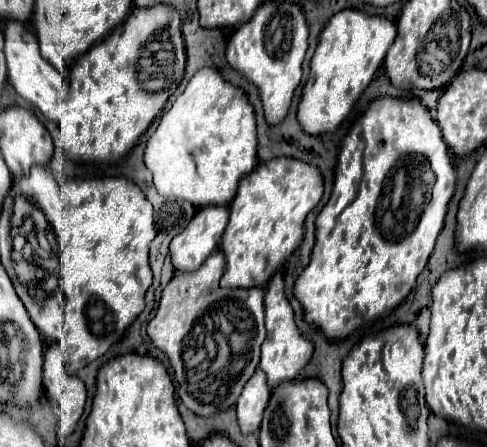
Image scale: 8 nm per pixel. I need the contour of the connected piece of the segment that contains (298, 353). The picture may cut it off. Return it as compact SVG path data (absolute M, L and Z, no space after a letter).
M275 274L269 280L269 286L265 286L265 328L267 328L267 338L261 346L261 370L267 374L267 384L271 388L279 386L281 382L289 382L295 380L297 374L301 372L301 368L309 362L311 354L313 354L313 342L307 340L299 326L295 324L295 316L293 316L293 308L289 304L289 300L285 298L285 290L283 290L283 274Z

